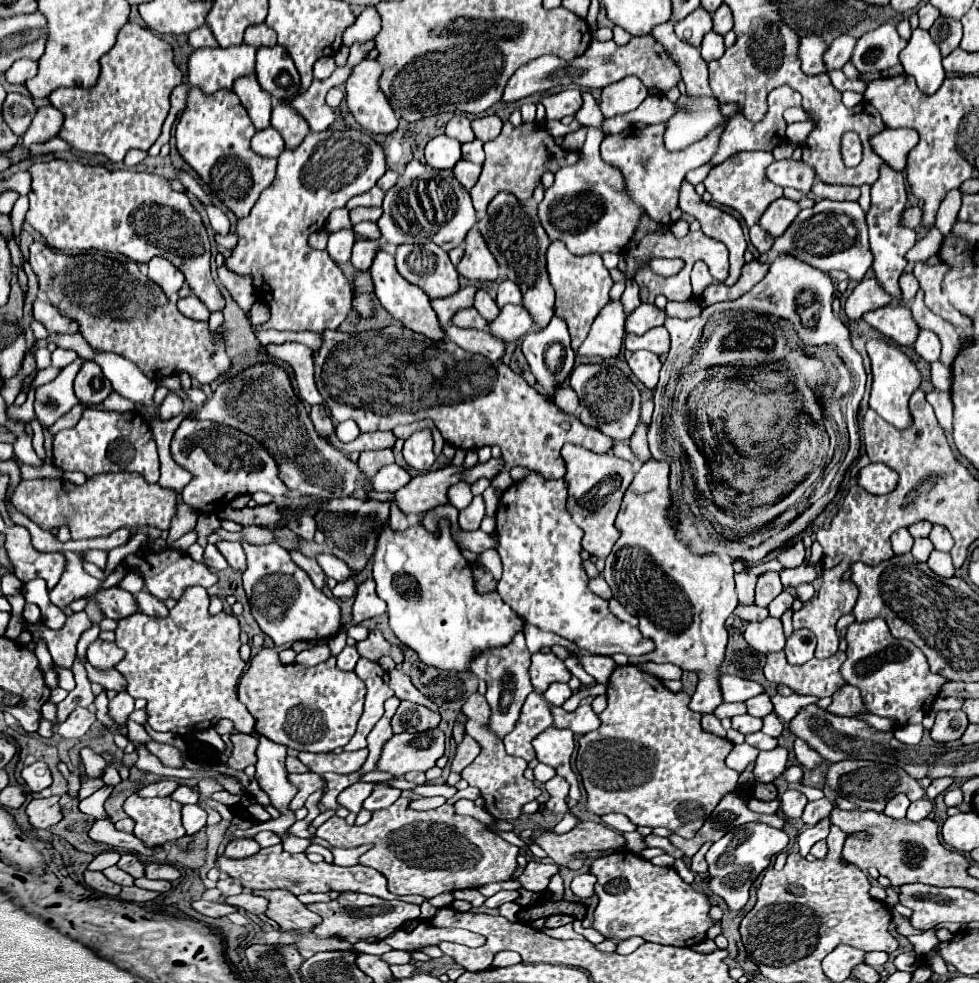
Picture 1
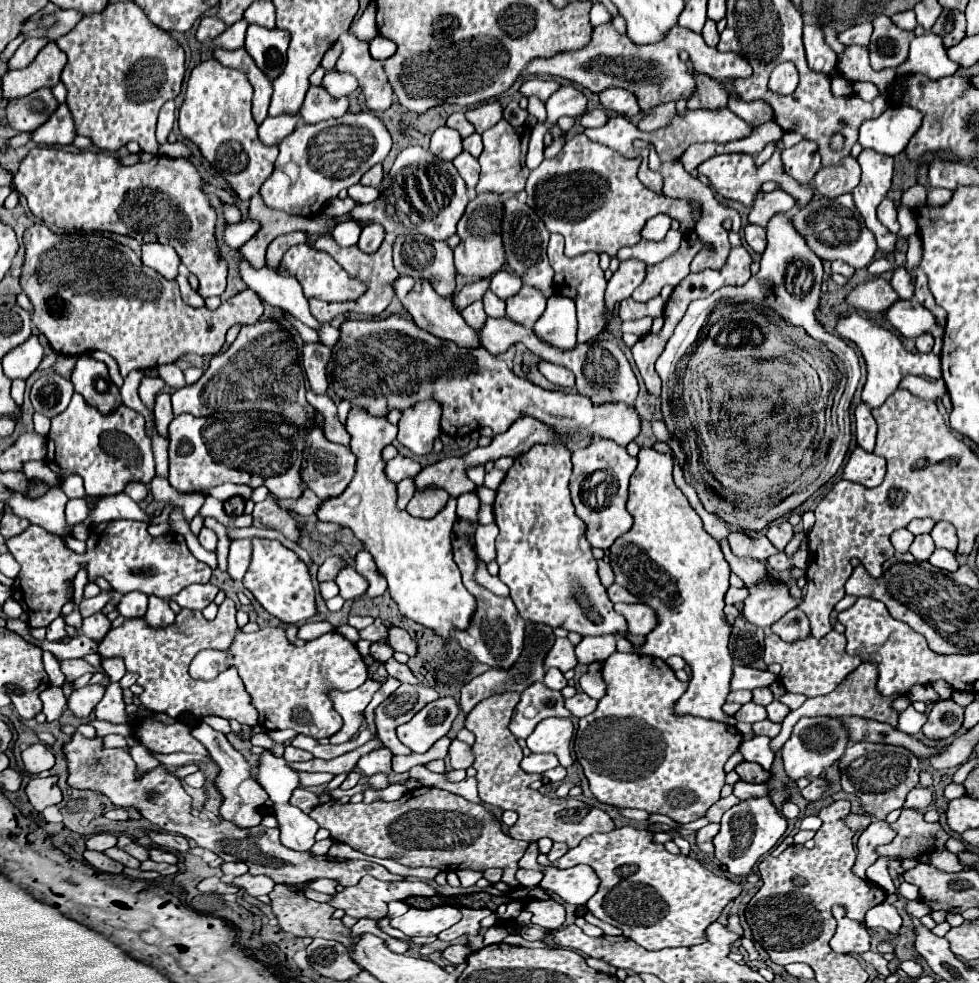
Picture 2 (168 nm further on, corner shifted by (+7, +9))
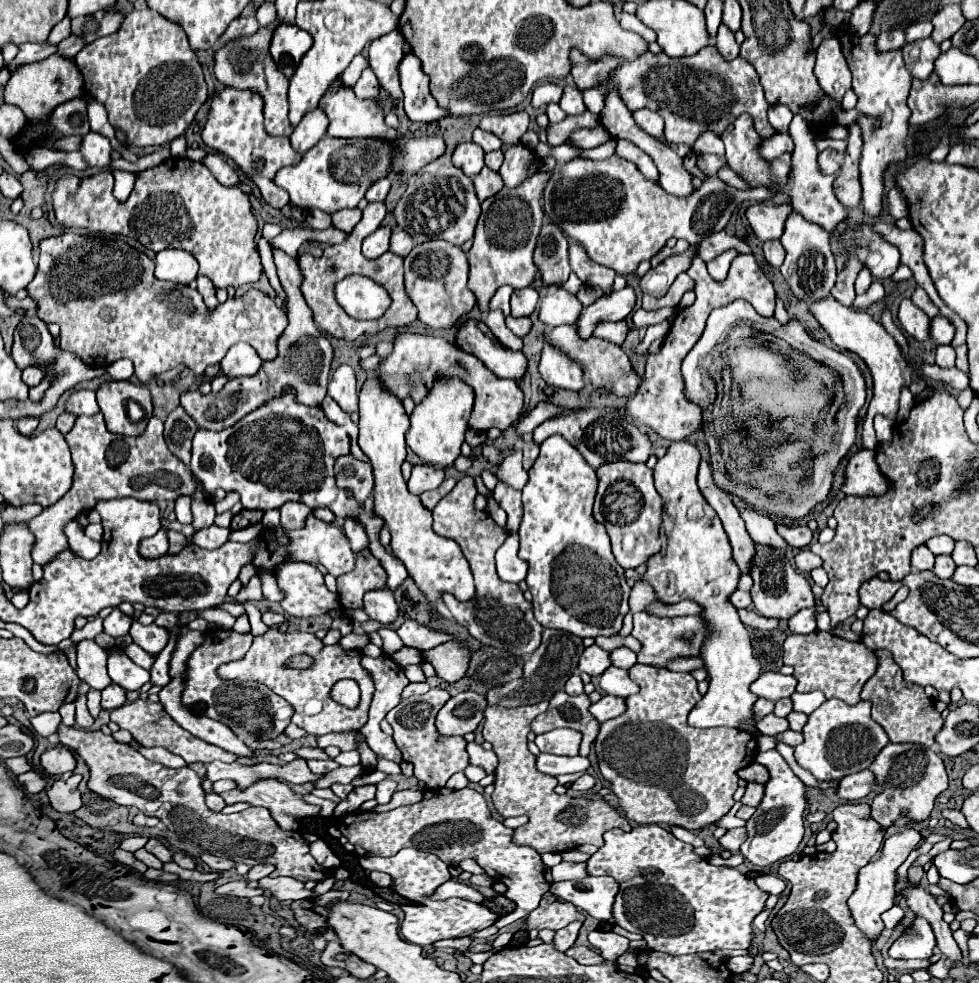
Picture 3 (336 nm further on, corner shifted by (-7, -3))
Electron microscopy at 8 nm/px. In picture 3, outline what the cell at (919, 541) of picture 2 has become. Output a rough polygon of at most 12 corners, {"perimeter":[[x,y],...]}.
{"perimeter":[[936,556],[934,574],[952,578],[956,564],[950,556]]}

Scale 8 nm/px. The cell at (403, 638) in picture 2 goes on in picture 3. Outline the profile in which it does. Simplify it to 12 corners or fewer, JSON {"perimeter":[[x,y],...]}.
{"perimeter":[[462,640],[422,652],[438,676],[458,682],[466,676],[472,650]]}

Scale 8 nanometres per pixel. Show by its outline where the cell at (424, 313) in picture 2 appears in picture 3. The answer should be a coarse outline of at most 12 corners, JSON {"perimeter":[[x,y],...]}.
{"perimeter":[[484,322],[460,324],[456,344],[498,378],[520,380],[526,356],[502,346]]}

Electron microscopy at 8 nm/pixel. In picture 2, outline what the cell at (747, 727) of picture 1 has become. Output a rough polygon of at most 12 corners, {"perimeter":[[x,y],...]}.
{"perimeter":[[744,704],[736,716],[738,722],[760,722],[766,718],[764,706]]}

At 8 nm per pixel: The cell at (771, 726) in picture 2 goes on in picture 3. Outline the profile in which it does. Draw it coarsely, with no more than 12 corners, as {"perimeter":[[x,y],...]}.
{"perimeter":[[786,730],[778,740],[788,746],[798,746],[804,740],[800,732]]}

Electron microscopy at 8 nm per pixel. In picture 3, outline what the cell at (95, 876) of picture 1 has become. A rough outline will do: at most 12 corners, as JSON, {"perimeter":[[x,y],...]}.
{"perimeter":[[118,848],[114,860],[126,864],[140,874],[146,872],[146,864],[136,860],[136,856],[128,850]]}

